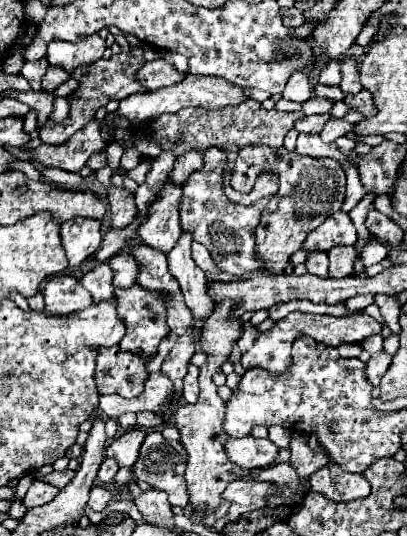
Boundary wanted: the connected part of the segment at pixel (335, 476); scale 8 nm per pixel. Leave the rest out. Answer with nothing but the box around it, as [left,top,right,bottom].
[309,463,371,501]

